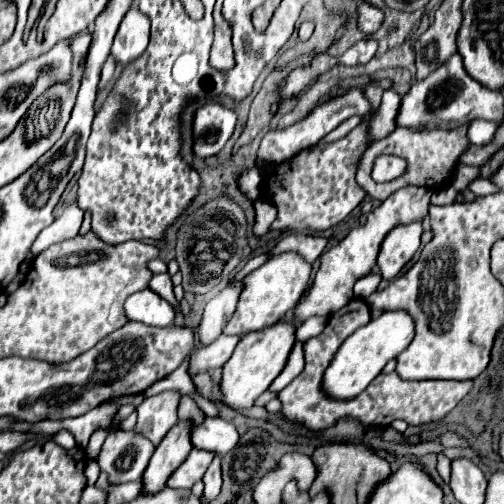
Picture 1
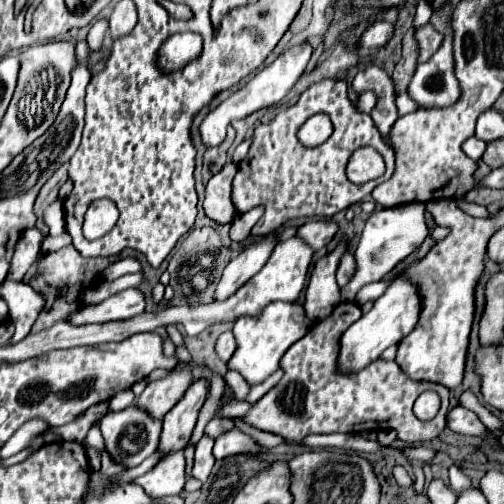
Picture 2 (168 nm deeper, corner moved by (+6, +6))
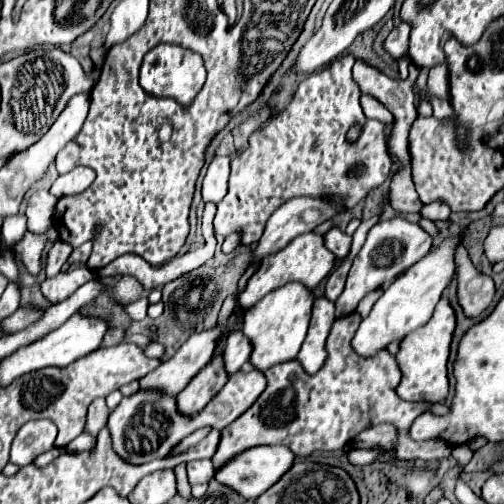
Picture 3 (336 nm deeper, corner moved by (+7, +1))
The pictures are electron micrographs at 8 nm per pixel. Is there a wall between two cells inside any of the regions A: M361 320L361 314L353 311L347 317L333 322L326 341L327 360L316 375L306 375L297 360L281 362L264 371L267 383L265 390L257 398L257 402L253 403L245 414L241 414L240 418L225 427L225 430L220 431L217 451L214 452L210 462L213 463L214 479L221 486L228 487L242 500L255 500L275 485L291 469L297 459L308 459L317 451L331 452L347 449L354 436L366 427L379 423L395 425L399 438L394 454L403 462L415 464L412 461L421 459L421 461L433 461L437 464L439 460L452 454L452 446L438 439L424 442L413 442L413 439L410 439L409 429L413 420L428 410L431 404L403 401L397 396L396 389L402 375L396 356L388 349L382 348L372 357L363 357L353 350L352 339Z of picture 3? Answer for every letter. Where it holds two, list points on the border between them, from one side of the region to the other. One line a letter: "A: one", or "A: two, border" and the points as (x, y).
A: two, border (297, 458), (284, 445), (257, 445), (243, 450), (215, 472)

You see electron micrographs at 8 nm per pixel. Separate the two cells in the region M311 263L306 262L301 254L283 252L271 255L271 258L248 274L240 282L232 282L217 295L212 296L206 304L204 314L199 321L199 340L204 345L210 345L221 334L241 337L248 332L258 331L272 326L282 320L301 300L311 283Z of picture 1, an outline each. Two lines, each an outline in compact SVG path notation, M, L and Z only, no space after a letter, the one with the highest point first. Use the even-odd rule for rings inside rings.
M283 252L271 255L263 266L243 279L244 289L240 294L236 311L222 329L223 334L241 337L243 334L264 329L282 320L288 310L295 309L309 288L310 272L312 272L311 263L306 262L301 254Z
M243 281L232 282L217 295L212 296L206 304L204 314L199 321L199 340L204 345L210 345L218 336L221 336L222 329L227 324L232 314L236 311L240 294L244 289Z

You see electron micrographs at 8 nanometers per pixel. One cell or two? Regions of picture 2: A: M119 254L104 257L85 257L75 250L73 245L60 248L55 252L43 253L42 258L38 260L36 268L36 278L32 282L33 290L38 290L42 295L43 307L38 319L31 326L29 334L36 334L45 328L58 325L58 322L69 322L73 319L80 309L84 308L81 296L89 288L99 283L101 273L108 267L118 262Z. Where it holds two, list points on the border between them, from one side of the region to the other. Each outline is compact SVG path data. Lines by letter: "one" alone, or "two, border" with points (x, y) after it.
A: one

